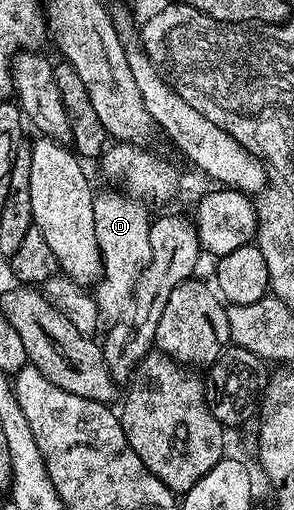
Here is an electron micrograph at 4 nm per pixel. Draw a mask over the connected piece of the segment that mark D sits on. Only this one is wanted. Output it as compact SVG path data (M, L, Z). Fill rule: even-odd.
M120 193L124 195L100 195L97 194L94 198L94 233L98 237L98 249L100 250L100 256L102 257L102 273L100 274L100 282L95 284L94 287L94 298L96 300L97 305L100 307L101 316L105 320L112 319L111 321L116 321L121 318L131 308L132 306L132 295L136 291L136 282L140 279L140 274L144 272L146 269L146 265L150 261L150 253L152 250L150 249L150 229L152 228L150 222L150 214L148 215L148 211L143 202L141 200L133 197L128 193Z

